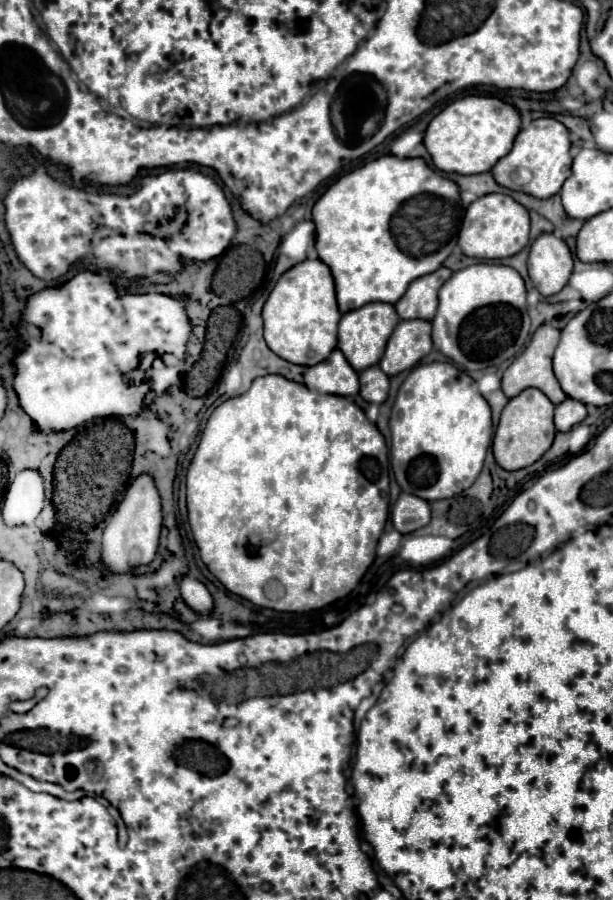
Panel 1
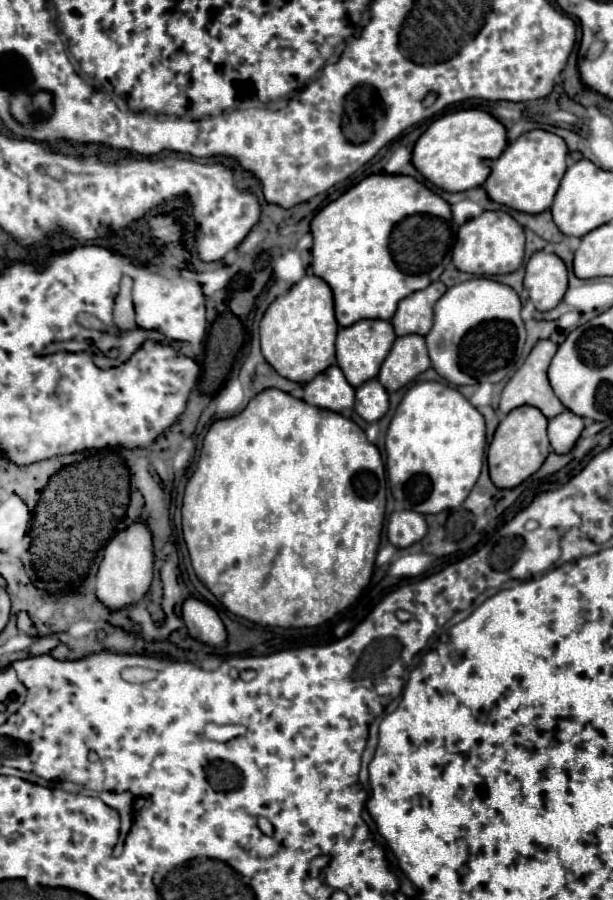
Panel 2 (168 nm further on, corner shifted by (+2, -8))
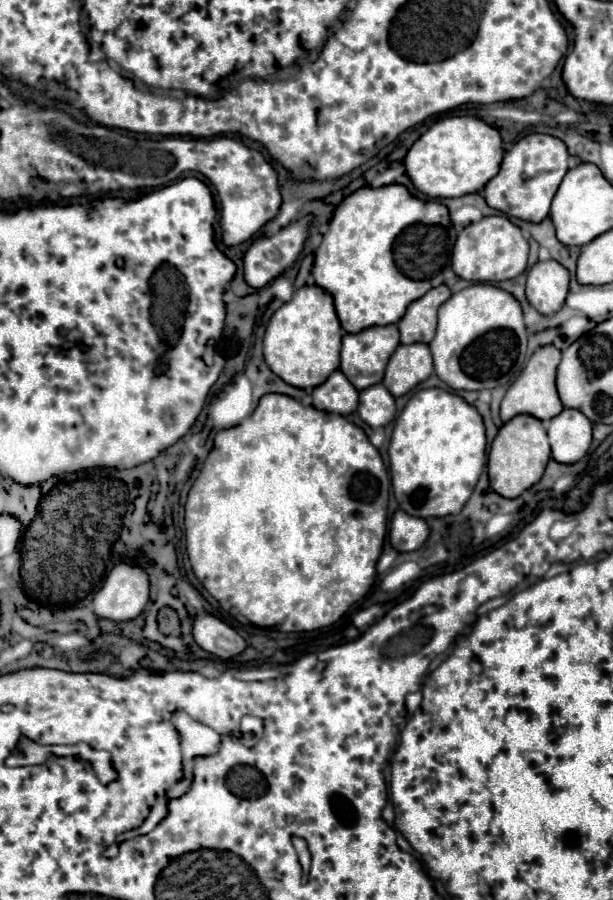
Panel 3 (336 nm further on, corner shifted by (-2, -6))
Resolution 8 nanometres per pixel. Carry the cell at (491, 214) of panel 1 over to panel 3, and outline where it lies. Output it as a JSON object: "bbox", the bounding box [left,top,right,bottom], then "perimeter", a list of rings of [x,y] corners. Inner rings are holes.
{"bbox":[451,216,529,282],"perimeter":[[[487,216],[463,228],[463,232],[457,236],[451,268],[463,280],[499,282],[519,276],[527,268],[527,254],[529,242],[507,216]]]}

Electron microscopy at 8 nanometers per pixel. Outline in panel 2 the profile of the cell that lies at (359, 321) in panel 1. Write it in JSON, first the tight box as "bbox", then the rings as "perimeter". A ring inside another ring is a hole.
{"bbox":[337,320,397,388],"perimeter":[[[359,320],[353,326],[339,330],[339,334],[337,334],[337,364],[353,388],[361,386],[367,380],[377,378],[379,366],[383,364],[383,358],[389,354],[395,338],[397,336],[393,332],[393,326],[387,320]]]}

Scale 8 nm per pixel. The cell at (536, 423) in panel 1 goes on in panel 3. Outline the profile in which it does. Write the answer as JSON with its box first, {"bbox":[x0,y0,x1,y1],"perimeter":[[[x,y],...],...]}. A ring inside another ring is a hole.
{"bbox":[487,414,551,498],"perimeter":[[[527,414],[511,418],[499,428],[499,434],[489,450],[487,468],[489,468],[491,488],[505,498],[517,498],[519,494],[529,490],[535,482],[539,482],[549,458],[551,458],[551,446],[541,420]]]}

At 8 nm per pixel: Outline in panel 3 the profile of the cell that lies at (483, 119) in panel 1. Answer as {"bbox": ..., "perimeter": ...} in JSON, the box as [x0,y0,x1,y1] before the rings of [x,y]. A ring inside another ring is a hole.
{"bbox":[405,116,503,198],"perimeter":[[[447,116],[435,122],[407,152],[405,168],[409,178],[413,180],[415,188],[429,198],[457,198],[463,194],[479,192],[497,172],[503,160],[503,140],[497,128],[489,126],[477,116]]]}

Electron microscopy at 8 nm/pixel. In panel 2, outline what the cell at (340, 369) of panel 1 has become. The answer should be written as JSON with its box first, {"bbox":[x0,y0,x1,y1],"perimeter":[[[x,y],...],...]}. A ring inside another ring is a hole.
{"bbox":[303,366,355,412],"perimeter":[[[339,366],[327,368],[323,374],[317,374],[311,382],[305,384],[303,400],[317,408],[327,408],[333,412],[341,412],[345,408],[353,408],[355,390],[345,380]]]}

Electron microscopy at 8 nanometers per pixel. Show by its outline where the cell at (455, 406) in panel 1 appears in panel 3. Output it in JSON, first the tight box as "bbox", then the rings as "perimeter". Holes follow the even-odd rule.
{"bbox":[389,388,485,516],"perimeter":[[[423,388],[413,394],[395,420],[389,444],[393,494],[411,516],[459,514],[475,490],[485,466],[485,426],[475,406],[443,388]]]}

